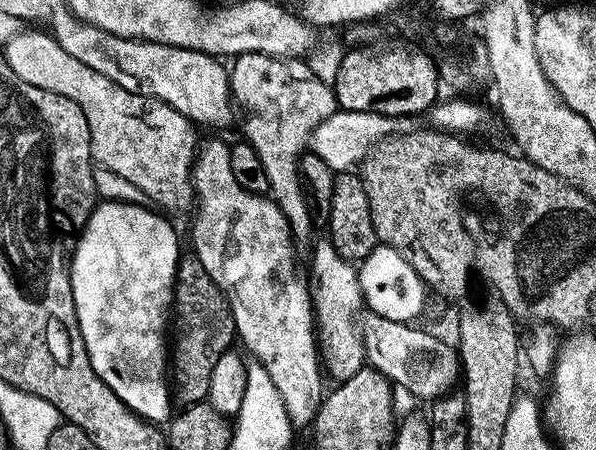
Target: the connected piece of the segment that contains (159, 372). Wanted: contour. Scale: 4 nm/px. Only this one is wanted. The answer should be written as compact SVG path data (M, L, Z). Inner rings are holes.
M113 201L99 202L94 215L88 221L82 238L78 240L78 248L74 251L74 257L70 265L70 280L72 281L72 293L75 297L76 313L79 317L80 333L84 337L84 345L88 349L88 357L92 361L92 369L124 401L124 405L130 411L134 411L141 419L155 425L166 425L171 422L172 410L170 411L170 399L172 403L172 387L168 382L168 335L166 339L166 322L171 322L172 308L176 303L176 284L178 281L178 265L183 258L184 252L178 248L178 235L174 227L166 219L157 215L157 210L149 211L146 207L138 207L137 202L116 203Z

